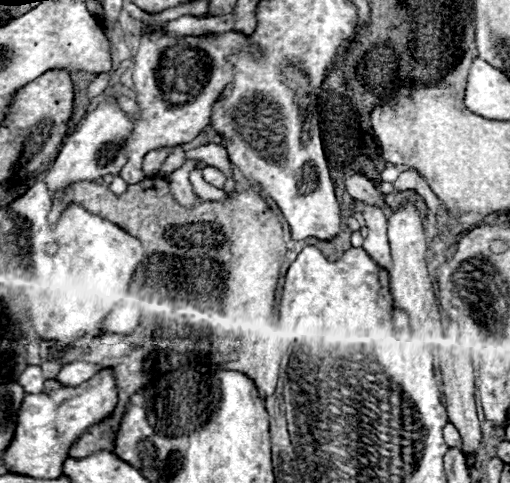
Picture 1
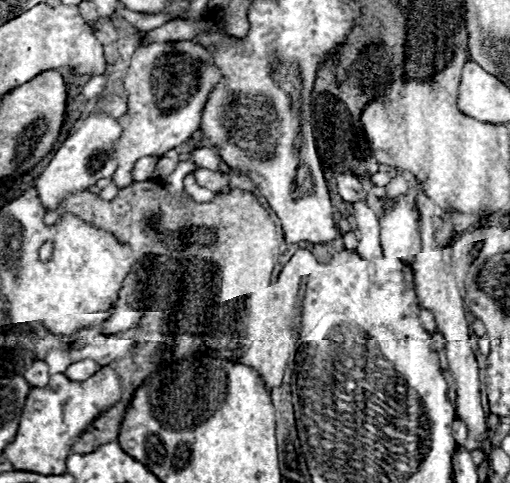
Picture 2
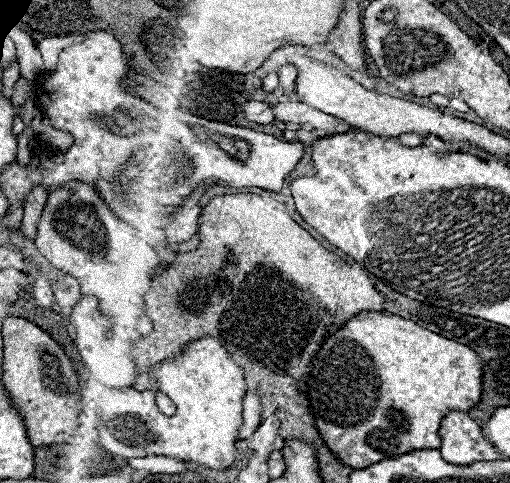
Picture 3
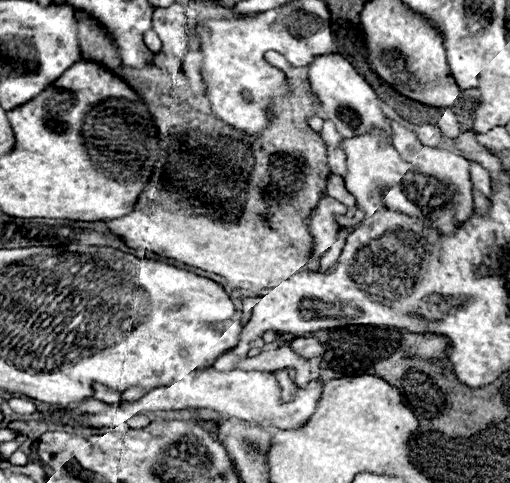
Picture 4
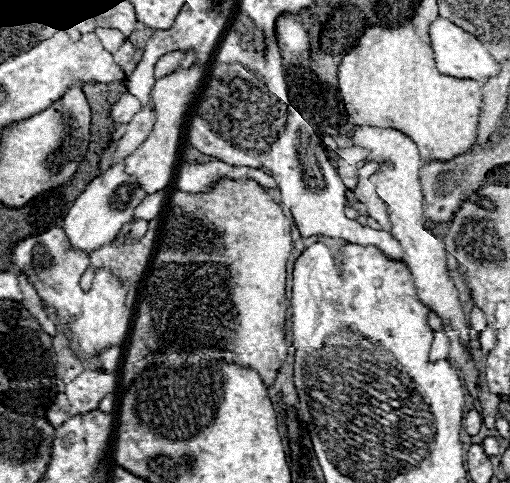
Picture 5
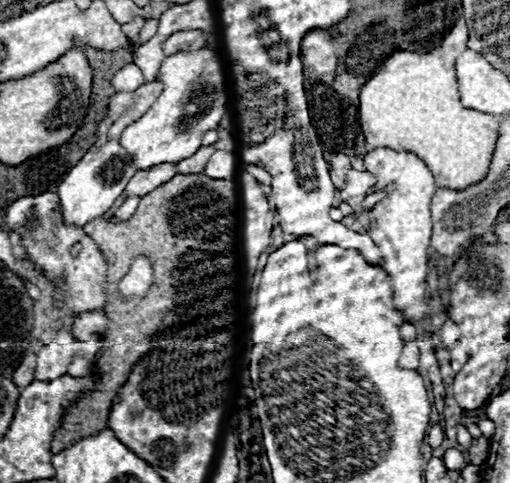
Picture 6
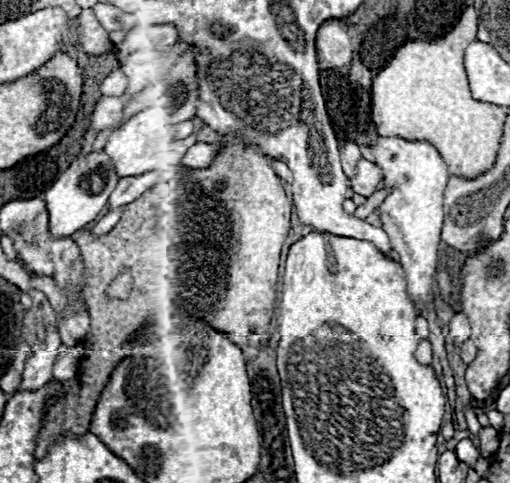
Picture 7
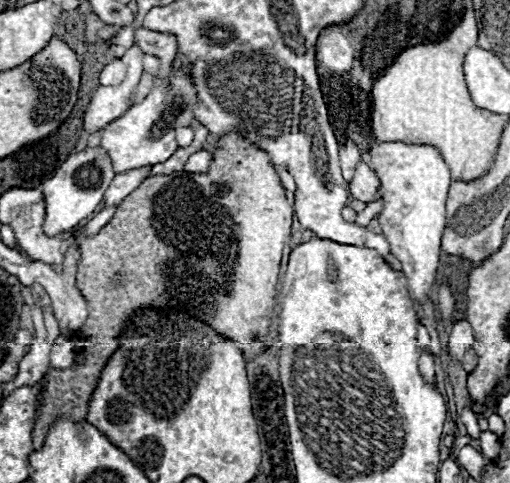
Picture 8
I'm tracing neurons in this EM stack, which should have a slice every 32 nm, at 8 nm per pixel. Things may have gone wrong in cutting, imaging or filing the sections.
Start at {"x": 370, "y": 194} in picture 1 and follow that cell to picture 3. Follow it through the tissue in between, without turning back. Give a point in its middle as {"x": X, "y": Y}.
{"x": 259, "y": 111}

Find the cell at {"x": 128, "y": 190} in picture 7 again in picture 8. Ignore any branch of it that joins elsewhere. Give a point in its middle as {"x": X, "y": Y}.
{"x": 124, "y": 184}

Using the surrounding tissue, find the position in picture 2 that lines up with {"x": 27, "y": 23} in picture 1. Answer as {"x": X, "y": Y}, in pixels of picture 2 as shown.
{"x": 20, "y": 27}

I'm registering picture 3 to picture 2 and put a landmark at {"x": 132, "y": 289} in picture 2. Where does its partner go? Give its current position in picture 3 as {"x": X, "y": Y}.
{"x": 242, "y": 350}

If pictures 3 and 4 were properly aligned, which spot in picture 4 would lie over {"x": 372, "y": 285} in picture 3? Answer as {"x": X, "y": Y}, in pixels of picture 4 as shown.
{"x": 122, "y": 242}

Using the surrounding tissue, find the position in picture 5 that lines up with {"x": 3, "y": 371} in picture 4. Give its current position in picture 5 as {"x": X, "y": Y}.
{"x": 442, "y": 450}

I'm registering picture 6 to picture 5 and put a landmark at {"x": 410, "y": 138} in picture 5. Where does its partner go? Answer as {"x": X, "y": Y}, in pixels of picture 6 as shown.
{"x": 425, "y": 169}

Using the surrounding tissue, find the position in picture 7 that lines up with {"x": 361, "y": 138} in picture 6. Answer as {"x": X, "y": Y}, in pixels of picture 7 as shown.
{"x": 375, "y": 131}

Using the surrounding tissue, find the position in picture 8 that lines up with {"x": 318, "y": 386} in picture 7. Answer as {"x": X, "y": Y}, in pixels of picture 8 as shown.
{"x": 319, "y": 394}

